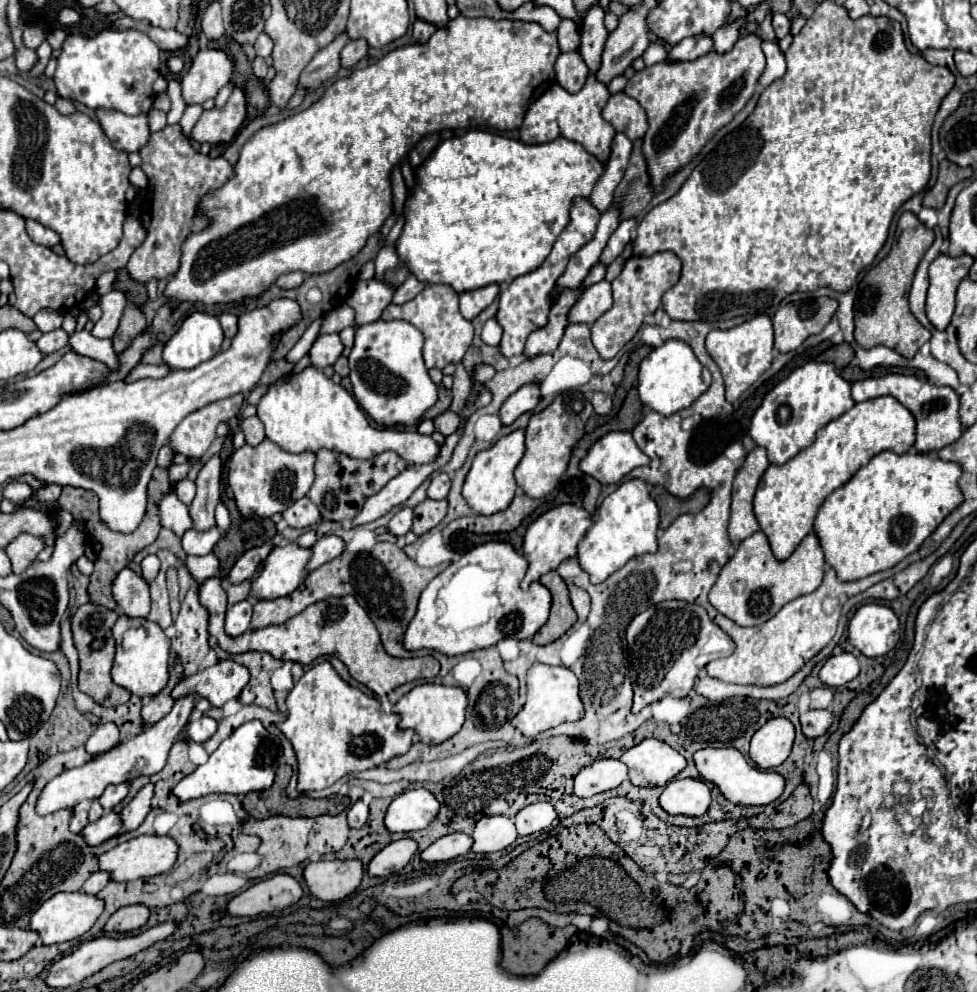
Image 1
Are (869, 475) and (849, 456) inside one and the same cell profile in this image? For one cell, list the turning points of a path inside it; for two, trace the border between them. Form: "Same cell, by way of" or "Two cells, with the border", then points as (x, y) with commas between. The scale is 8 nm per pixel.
Two cells, with the border (822, 506), (833, 491), (845, 485), (847, 481), (850, 481), (851, 477), (861, 467), (867, 465), (881, 451), (894, 451), (898, 454), (910, 452)

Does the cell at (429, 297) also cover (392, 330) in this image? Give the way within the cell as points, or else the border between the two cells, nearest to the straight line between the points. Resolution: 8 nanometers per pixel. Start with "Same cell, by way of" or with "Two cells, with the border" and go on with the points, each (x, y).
Two cells, with the border (381, 319), (383, 321), (407, 321), (407, 323), (411, 323), (411, 325), (414, 325), (423, 333), (424, 347), (422, 352), (428, 370)

